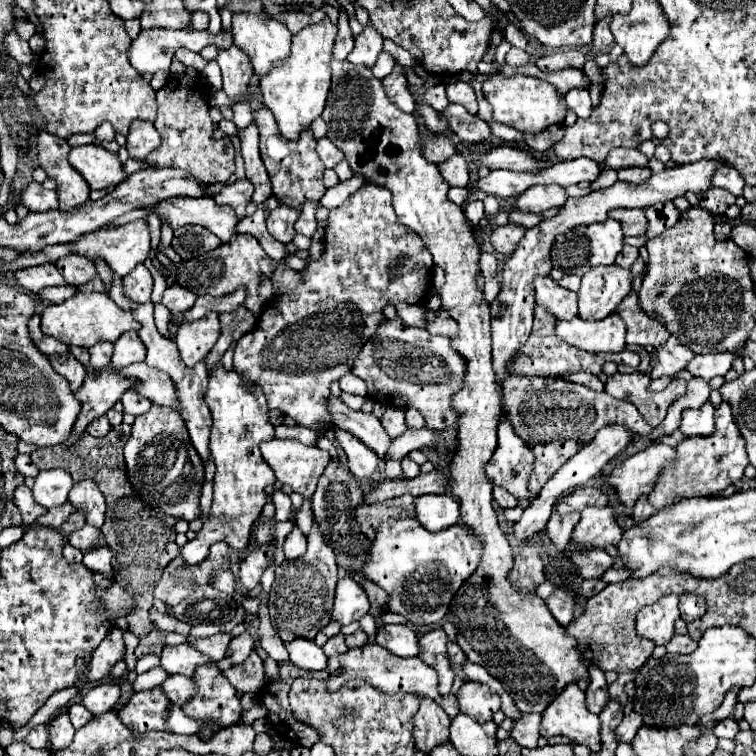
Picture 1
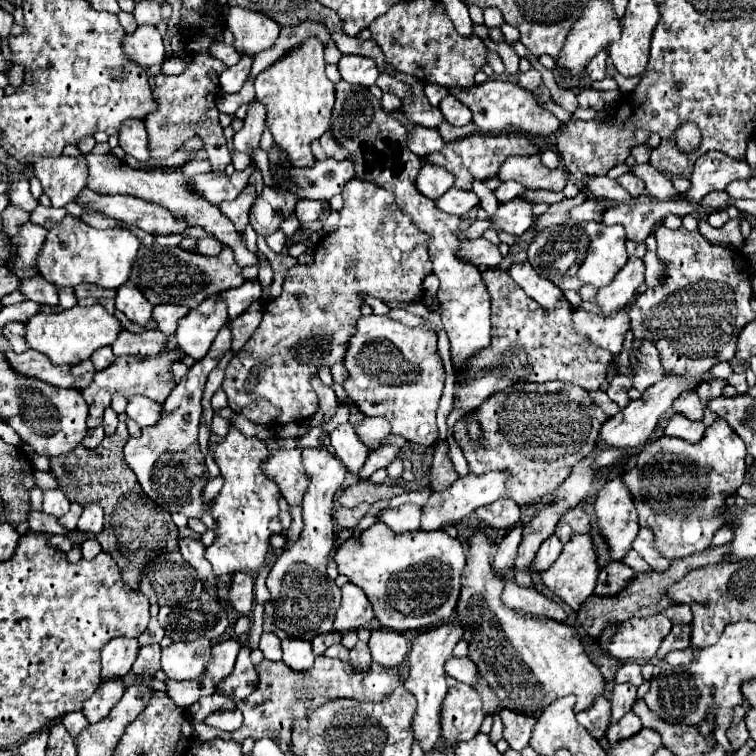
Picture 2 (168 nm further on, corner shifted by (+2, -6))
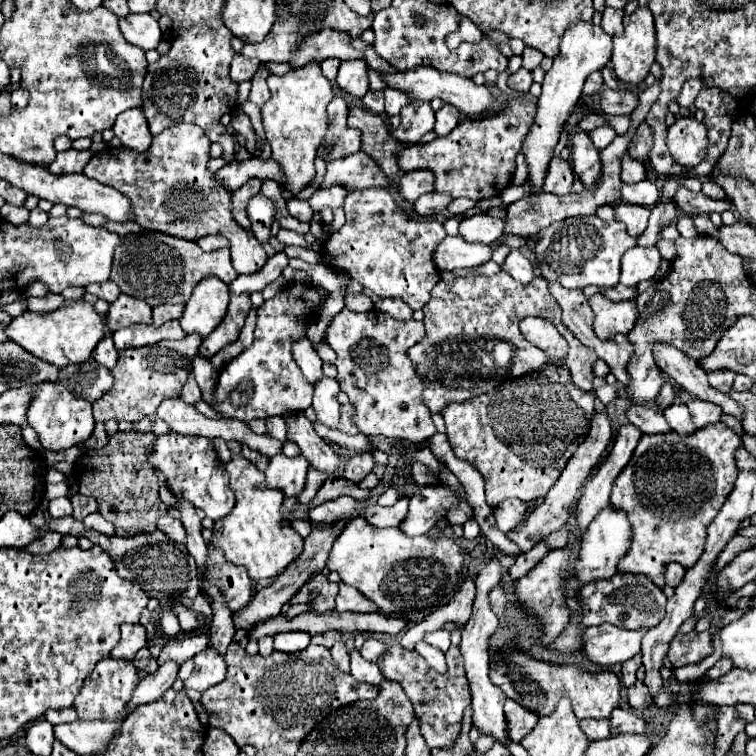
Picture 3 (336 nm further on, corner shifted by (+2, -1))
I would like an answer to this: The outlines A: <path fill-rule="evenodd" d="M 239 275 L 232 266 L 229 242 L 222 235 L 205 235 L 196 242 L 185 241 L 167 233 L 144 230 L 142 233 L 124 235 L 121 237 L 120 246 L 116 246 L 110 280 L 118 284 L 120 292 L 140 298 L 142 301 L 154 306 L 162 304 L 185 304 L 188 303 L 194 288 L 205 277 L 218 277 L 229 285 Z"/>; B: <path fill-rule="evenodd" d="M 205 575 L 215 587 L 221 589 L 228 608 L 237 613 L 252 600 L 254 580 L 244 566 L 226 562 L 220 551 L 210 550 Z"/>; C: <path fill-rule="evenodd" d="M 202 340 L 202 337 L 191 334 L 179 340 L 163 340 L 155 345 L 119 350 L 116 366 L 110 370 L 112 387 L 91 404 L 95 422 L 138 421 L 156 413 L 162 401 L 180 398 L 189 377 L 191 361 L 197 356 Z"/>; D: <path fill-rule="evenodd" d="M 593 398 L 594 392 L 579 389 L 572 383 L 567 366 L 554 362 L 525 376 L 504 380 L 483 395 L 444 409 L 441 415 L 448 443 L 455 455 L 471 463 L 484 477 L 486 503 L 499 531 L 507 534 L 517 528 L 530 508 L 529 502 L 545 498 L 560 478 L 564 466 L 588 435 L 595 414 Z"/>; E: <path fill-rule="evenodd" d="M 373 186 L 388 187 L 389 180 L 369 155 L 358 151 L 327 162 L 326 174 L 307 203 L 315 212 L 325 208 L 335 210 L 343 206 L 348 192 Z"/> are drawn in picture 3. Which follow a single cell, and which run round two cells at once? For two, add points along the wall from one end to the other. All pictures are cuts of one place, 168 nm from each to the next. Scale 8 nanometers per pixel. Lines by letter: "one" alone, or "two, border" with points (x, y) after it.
A: two, border (194, 242), (206, 251), (215, 250), (220, 247), (228, 248)
B: one
C: one
D: two, border (528, 504), (517, 497), (508, 497), (491, 508)
E: two, border (316, 186), (328, 188), (333, 184), (338, 184), (348, 191)

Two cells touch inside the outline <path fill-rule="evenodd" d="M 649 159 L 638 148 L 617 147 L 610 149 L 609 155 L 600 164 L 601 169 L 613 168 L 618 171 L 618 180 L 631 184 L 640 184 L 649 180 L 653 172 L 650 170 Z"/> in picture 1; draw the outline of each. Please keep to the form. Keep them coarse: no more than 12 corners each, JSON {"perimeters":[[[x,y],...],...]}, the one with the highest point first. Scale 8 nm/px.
{"perimeters":[[[617,147],[600,164],[601,169],[648,167],[638,148]],[[631,167],[618,171],[618,180],[640,184],[649,180],[649,167]]]}

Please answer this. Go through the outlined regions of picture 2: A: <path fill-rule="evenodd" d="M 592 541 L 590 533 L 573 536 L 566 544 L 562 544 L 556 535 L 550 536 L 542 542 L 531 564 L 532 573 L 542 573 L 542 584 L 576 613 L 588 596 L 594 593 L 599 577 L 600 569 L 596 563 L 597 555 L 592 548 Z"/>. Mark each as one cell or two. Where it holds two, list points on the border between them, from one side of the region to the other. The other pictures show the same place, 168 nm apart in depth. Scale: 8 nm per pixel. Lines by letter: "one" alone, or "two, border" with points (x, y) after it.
A: two, border (563, 544), (561, 552), (555, 560), (544, 571), (540, 572)

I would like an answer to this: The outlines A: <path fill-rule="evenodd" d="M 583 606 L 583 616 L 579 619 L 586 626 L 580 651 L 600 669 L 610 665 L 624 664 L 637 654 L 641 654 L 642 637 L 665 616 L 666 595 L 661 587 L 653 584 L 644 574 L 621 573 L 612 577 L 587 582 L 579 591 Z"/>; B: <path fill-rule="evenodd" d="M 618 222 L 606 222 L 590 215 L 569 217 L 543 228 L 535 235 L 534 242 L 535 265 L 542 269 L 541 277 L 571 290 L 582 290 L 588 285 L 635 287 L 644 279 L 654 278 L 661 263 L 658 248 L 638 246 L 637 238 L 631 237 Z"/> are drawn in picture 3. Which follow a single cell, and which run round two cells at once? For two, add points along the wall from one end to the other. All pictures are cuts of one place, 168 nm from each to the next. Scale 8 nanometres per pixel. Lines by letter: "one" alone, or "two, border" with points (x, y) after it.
A: two, border (586, 628), (601, 622), (611, 622), (627, 629), (647, 628)
B: two, border (636, 244), (629, 248), (621, 257), (619, 283)

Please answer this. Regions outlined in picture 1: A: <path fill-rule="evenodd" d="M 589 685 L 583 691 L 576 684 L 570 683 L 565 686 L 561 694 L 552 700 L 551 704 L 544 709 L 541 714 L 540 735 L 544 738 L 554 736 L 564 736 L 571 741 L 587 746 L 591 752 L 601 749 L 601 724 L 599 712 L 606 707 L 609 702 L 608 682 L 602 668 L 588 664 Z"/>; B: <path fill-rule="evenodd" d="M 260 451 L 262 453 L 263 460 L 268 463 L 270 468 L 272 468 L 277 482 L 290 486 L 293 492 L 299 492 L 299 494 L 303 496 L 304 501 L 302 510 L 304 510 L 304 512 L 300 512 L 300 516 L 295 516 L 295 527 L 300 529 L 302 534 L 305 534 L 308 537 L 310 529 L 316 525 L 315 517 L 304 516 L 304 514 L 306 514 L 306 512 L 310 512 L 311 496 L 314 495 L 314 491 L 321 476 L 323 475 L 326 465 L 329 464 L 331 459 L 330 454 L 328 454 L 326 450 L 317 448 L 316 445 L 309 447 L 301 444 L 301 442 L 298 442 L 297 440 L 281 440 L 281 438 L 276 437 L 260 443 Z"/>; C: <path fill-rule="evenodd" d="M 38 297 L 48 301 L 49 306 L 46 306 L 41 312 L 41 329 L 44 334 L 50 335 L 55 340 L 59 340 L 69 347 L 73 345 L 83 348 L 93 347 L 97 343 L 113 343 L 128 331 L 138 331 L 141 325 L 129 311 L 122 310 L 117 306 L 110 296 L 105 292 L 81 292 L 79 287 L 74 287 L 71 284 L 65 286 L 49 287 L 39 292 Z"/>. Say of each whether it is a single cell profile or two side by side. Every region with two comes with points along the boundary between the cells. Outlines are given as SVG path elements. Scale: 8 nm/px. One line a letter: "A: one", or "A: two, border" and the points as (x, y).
A: two, border (585, 691), (585, 705), (592, 712), (598, 714)
B: one
C: two, border (79, 291), (59, 303), (50, 303)

